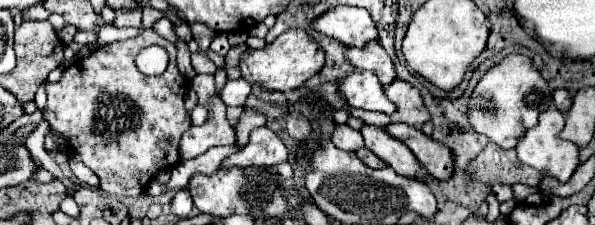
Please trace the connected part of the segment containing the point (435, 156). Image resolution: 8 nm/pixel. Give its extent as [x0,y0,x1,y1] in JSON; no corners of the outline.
[386,123,454,181]

